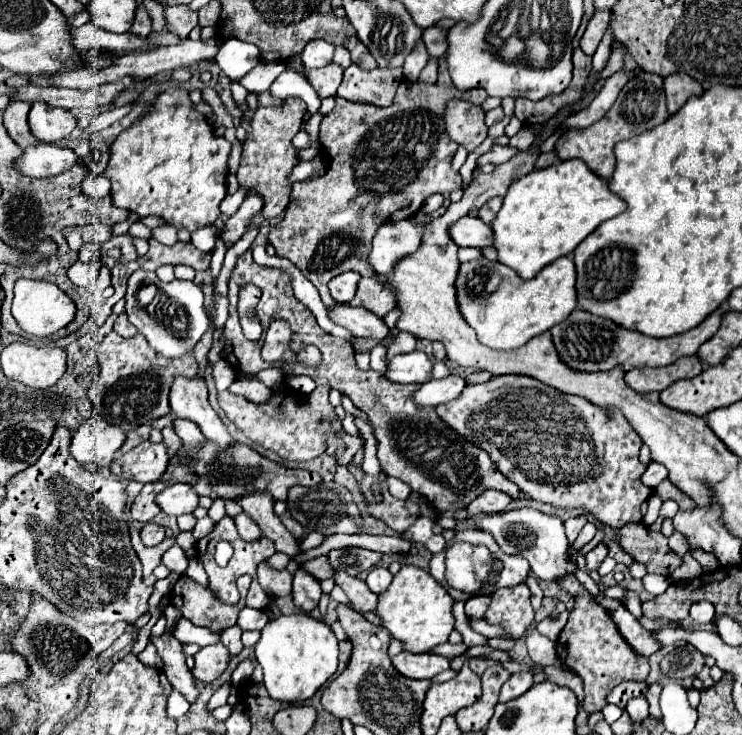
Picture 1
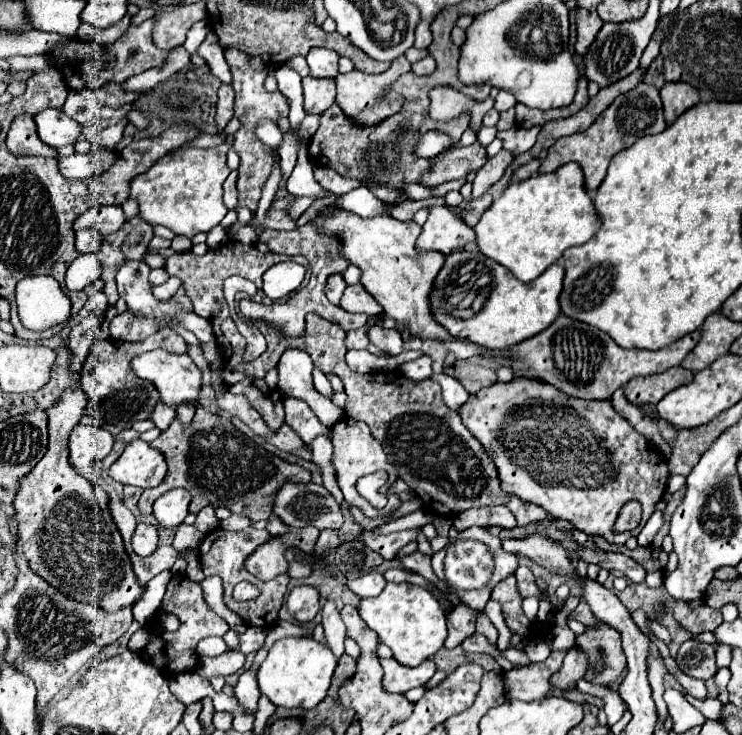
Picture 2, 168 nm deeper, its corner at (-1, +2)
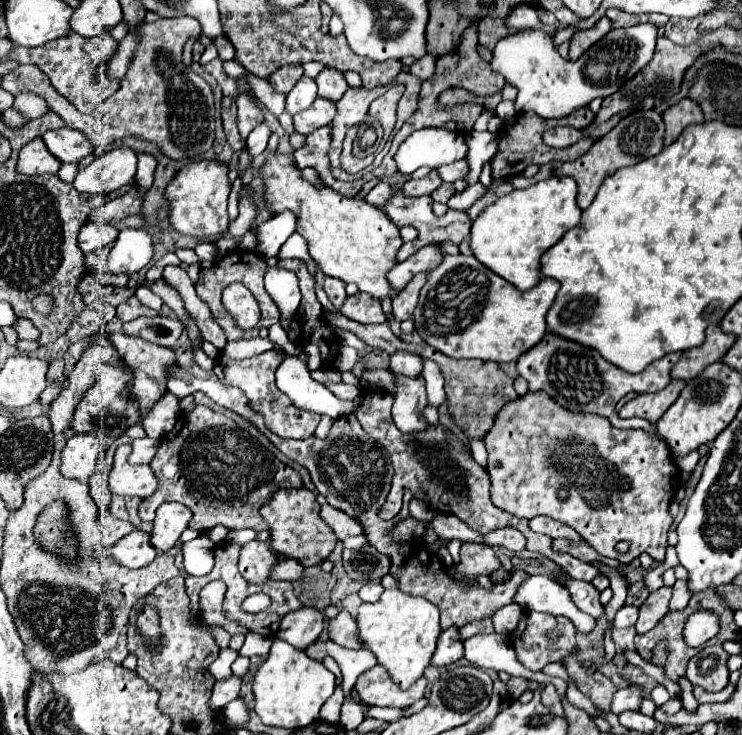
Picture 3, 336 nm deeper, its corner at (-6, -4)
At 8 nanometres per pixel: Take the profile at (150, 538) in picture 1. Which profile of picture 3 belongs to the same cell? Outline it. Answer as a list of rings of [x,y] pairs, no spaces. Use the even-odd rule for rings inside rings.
[[[133,531],[129,535],[125,535],[119,543],[115,543],[115,547],[111,551],[105,549],[95,549],[97,559],[101,557],[115,557],[121,565],[129,567],[129,569],[139,569],[147,563],[151,563],[157,557],[155,547],[151,547],[151,535],[145,531]]]

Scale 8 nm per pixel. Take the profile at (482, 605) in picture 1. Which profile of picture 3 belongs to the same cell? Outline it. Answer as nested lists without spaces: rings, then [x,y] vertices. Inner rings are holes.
[[[449,627],[439,635],[437,651],[431,665],[451,665],[463,657],[463,641],[459,639],[459,627]]]

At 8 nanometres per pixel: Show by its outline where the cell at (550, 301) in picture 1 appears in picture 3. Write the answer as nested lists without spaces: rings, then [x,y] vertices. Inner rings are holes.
[[[447,255],[443,263],[427,275],[427,283],[421,289],[419,305],[413,313],[415,329],[417,333],[437,351],[455,357],[455,359],[483,359],[483,361],[517,361],[519,355],[529,351],[533,345],[537,345],[543,335],[547,333],[547,321],[545,315],[551,309],[551,303],[555,303],[555,295],[559,291],[559,283],[555,279],[543,277],[541,283],[529,291],[519,291],[515,285],[493,273],[489,267],[479,263],[475,257]],[[433,327],[449,327],[449,333],[433,333]]]

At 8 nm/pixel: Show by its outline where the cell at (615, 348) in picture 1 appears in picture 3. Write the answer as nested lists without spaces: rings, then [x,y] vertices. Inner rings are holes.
[[[547,333],[531,351],[525,351],[517,359],[517,371],[529,383],[529,391],[545,391],[549,393],[561,407],[581,413],[597,413],[611,421],[615,415],[615,405],[629,391],[655,393],[665,389],[671,381],[671,367],[679,361],[683,353],[671,353],[663,359],[651,363],[651,367],[641,373],[627,373],[603,359],[599,351],[591,347],[583,347],[581,343],[571,343],[571,339],[559,339],[559,335]]]

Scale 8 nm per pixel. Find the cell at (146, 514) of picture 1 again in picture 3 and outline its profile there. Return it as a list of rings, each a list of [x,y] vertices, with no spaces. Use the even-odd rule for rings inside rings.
[[[197,405],[193,413],[181,415],[175,429],[161,439],[159,449],[151,461],[151,469],[155,469],[157,479],[159,479],[159,489],[155,495],[147,497],[139,505],[139,517],[143,521],[153,521],[155,519],[155,509],[165,503],[165,501],[179,501],[187,505],[193,511],[191,519],[191,529],[201,531],[201,529],[211,529],[215,525],[225,525],[227,529],[255,529],[255,531],[265,531],[267,521],[261,519],[259,509],[269,503],[271,495],[283,487],[301,487],[301,475],[281,463],[279,459],[273,457],[271,451],[267,451],[259,441],[255,441],[247,431],[243,431],[233,419],[215,413],[213,409],[205,405]]]

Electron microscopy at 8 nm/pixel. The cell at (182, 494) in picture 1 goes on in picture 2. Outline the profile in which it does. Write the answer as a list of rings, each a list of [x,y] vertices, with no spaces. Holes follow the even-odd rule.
[[[172,489],[154,501],[154,517],[160,527],[176,529],[188,515],[190,493],[184,489]]]

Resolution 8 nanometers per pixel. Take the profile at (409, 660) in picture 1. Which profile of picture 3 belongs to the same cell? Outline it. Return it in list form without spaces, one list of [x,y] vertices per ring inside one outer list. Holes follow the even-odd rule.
[[[379,665],[361,673],[355,683],[361,701],[379,707],[409,707],[411,703],[415,703],[425,695],[425,687],[427,687],[427,679],[421,677],[407,691],[403,691],[395,681],[387,677],[387,671],[383,671],[383,667]]]

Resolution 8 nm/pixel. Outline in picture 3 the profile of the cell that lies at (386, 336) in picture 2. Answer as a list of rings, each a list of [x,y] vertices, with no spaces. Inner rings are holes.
[[[395,351],[391,355],[391,365],[389,365],[391,371],[399,371],[403,375],[411,375],[411,377],[417,377],[421,373],[421,359],[409,351]]]

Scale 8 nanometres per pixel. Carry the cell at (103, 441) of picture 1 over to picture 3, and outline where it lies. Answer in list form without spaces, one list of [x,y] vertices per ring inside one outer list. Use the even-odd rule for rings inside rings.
[[[73,435],[61,453],[61,473],[69,479],[87,481],[101,453],[103,445],[95,435]]]

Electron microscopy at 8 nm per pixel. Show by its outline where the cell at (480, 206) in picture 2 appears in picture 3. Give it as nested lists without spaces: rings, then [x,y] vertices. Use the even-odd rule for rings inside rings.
[[[397,191],[387,201],[387,205],[383,207],[385,215],[391,217],[391,221],[399,228],[405,225],[413,225],[413,227],[419,229],[419,237],[415,241],[411,241],[409,245],[405,245],[403,251],[399,251],[399,257],[397,257],[399,261],[405,261],[407,257],[411,257],[417,249],[421,249],[427,243],[433,243],[433,241],[437,241],[437,243],[439,241],[453,241],[455,245],[461,245],[461,241],[469,237],[473,221],[471,221],[471,217],[465,211],[453,211],[453,209],[449,209],[443,217],[435,217],[433,211],[431,211],[431,203],[433,203],[431,197],[415,197],[415,199],[411,199],[411,197],[405,197],[403,191]]]

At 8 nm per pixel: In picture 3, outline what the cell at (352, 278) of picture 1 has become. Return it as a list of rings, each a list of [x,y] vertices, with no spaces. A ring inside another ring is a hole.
[[[327,277],[323,289],[325,289],[325,293],[327,293],[327,297],[329,297],[329,301],[331,301],[331,305],[333,305],[335,309],[339,309],[339,307],[345,303],[347,293],[345,293],[345,283],[343,283],[341,279]]]

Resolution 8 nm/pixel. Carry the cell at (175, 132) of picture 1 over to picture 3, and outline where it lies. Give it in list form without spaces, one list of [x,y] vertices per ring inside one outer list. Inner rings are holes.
[[[191,161],[175,173],[171,185],[165,189],[165,201],[169,203],[169,225],[191,237],[211,237],[217,233],[227,233],[229,215],[227,215],[227,197],[231,191],[229,183],[229,165],[221,161]]]

